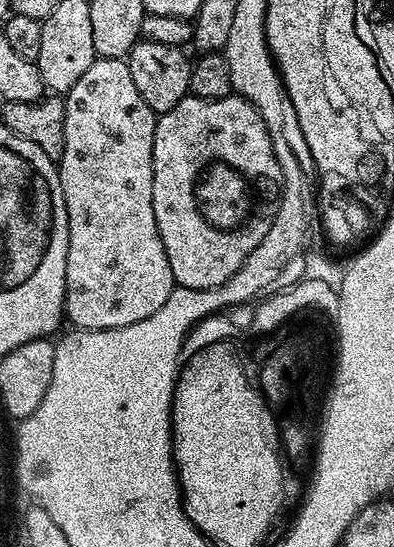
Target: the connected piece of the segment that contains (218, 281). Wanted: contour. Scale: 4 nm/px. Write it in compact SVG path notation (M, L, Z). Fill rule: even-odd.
M190 94L184 96L171 110L158 115L153 147L153 205L155 206L155 226L159 226L159 238L163 242L163 250L167 250L167 262L171 262L174 285L195 290L218 288L240 270L243 262L247 262L251 250L255 250L259 242L263 242L271 226L273 213L277 211L277 201L281 199L282 185L279 181L282 176L281 163L277 161L276 150L271 146L267 126L257 113L256 106L243 96L231 94L222 100L204 100Z

